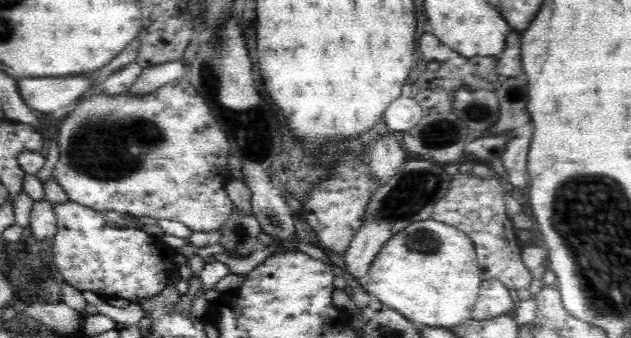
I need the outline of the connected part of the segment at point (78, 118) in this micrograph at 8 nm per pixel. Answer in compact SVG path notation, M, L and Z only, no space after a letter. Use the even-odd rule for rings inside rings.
M185 77L177 78L149 94L135 95L135 93L129 93L129 90L126 90L116 95L109 95L101 90L100 94L89 95L88 98L78 100L66 110L66 118L59 125L57 144L60 155L53 171L53 180L61 185L65 193L69 195L69 200L75 203L101 212L106 210L119 211L127 218L138 219L140 216L149 216L156 220L176 220L186 224L192 232L220 230L229 213L233 210L234 205L226 193L224 184L232 177L227 156L235 150L229 145L227 136L223 134L223 130L215 118L211 116L211 110L207 108L207 104L199 96L197 89Z

